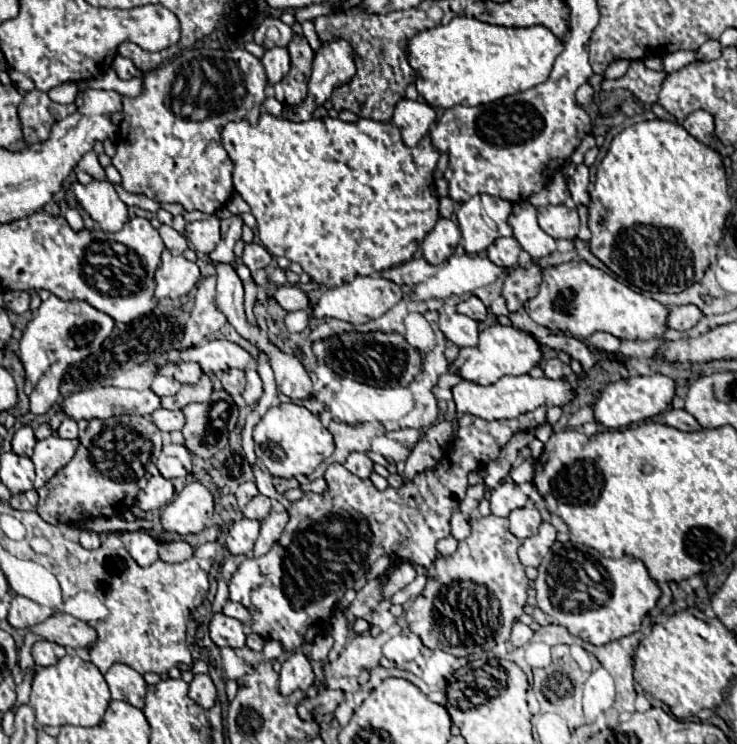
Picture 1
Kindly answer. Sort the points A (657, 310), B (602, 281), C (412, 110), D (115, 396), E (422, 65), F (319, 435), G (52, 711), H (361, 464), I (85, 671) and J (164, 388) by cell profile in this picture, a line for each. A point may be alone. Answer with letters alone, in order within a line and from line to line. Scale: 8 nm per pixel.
A B
C
D
E
F
G I
H
J

